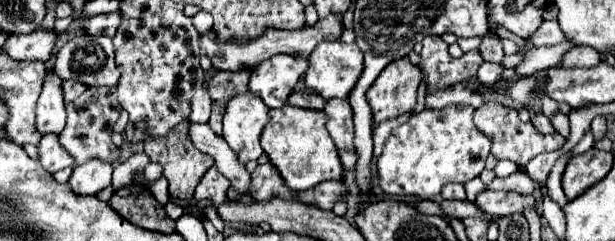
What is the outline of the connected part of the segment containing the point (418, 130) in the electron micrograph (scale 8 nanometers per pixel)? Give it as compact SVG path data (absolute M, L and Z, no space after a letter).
M452 106L446 110L422 110L396 130L392 130L390 138L384 144L384 152L378 158L378 176L380 188L386 194L394 196L418 196L420 200L432 200L440 194L442 186L450 182L468 182L484 170L484 162L490 154L490 140L474 126L472 122L474 108L472 106Z

